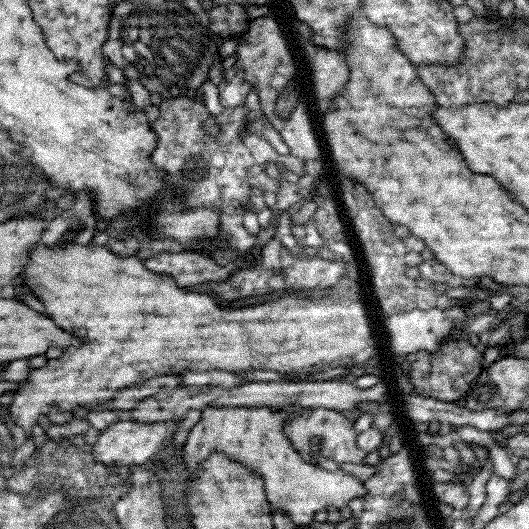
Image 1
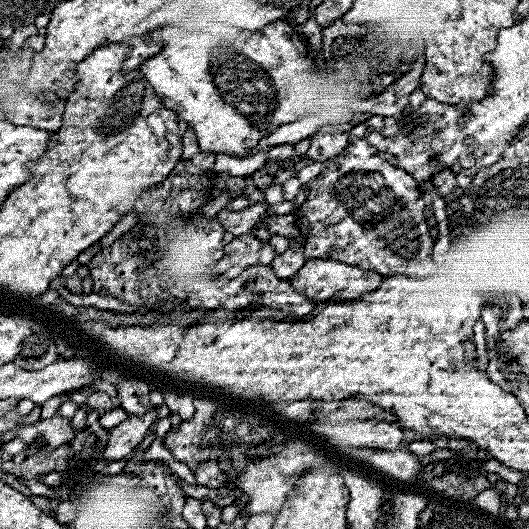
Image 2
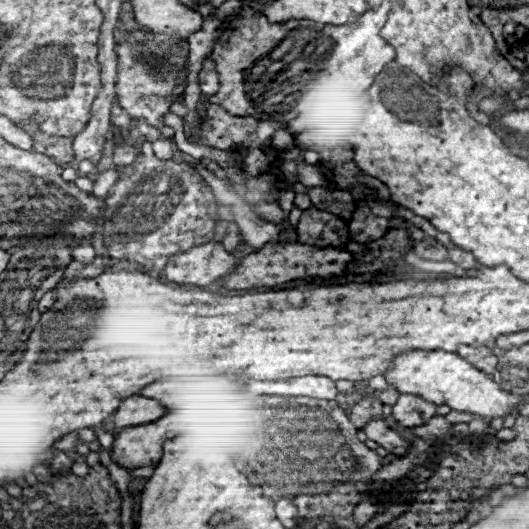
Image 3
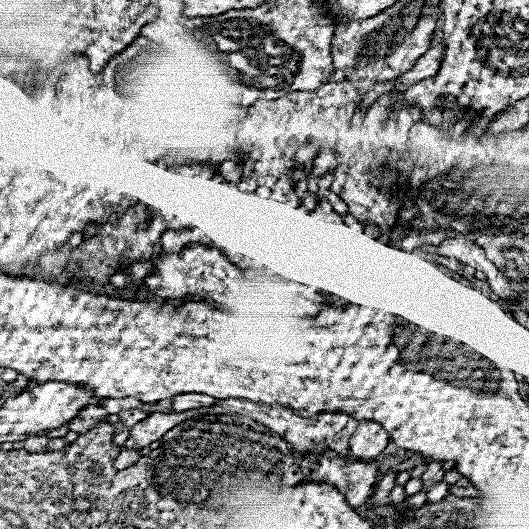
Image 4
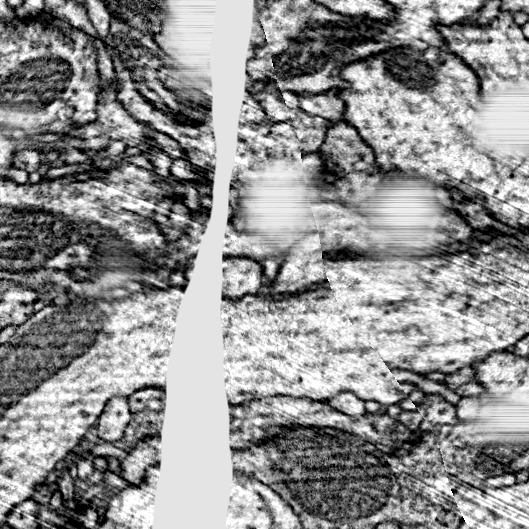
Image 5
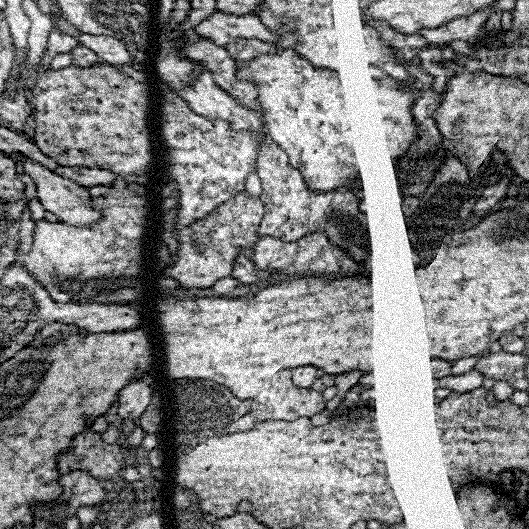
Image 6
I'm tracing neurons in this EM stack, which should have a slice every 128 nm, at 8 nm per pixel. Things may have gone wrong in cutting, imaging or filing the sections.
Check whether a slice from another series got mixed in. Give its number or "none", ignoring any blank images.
none

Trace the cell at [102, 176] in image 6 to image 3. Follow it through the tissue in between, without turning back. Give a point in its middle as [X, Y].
[1, 126]

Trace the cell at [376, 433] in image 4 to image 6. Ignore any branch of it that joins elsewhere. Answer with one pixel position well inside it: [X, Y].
[133, 400]

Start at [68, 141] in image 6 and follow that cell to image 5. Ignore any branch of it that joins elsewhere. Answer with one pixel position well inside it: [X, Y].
[113, 125]

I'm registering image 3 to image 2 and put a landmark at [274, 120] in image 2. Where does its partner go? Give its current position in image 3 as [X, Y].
[250, 112]

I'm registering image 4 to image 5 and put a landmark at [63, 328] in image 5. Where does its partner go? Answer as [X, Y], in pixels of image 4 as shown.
[430, 338]

